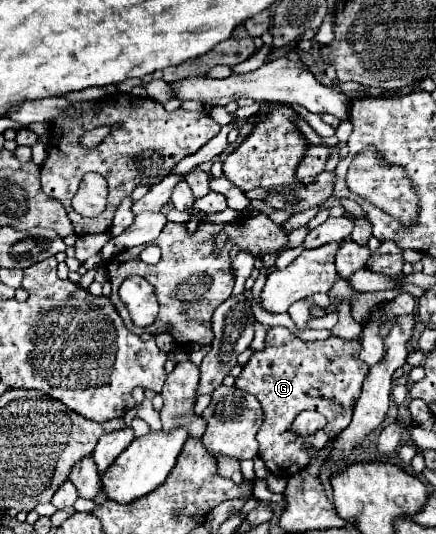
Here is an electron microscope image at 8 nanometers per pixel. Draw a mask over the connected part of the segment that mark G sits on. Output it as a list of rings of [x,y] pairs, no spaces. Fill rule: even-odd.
[[[273,327],[267,333],[265,349],[251,355],[249,363],[237,377],[235,387],[255,395],[261,403],[265,421],[257,433],[259,457],[275,477],[293,477],[307,467],[311,455],[303,449],[305,441],[311,449],[321,449],[351,423],[353,407],[369,373],[369,365],[357,363],[357,355],[357,341],[343,341],[341,337],[301,341],[285,327]],[[305,409],[315,409],[327,417],[325,429],[309,435],[307,439],[291,429],[293,419]]]

